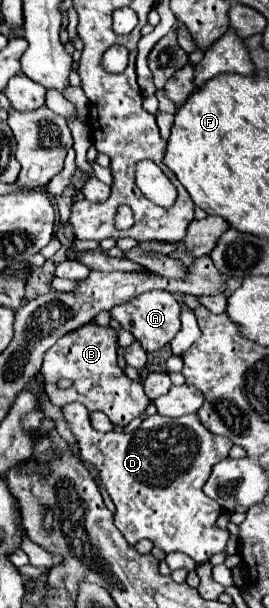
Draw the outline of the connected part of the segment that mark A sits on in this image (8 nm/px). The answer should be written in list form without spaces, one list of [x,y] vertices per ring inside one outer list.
[[[148,291],[124,305],[118,305],[110,313],[112,313],[112,319],[116,319],[124,329],[128,329],[138,339],[142,349],[150,353],[150,351],[162,349],[166,343],[174,339],[174,335],[180,329],[180,311],[182,311],[182,305],[176,301],[176,297],[170,291]]]

